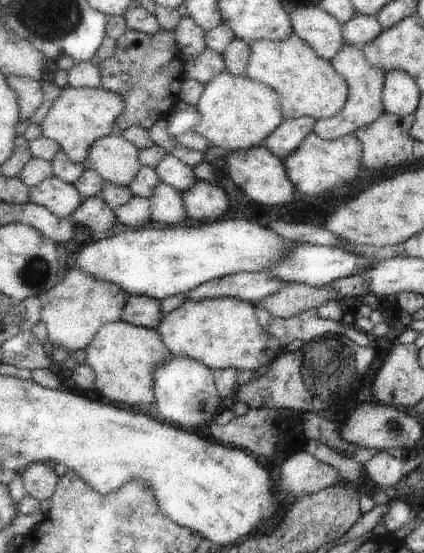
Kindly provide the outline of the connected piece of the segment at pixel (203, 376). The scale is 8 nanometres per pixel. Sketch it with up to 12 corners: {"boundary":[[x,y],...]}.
{"boundary":[[170,355],[154,372],[166,422],[204,430],[220,396],[208,365]]}

